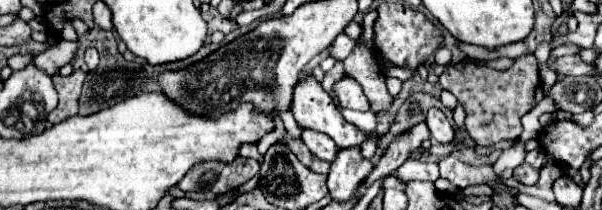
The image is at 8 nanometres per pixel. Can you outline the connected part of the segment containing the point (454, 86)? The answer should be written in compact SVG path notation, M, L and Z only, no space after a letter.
M521 56L505 72L491 70L487 66L465 64L463 70L447 66L439 76L443 90L449 90L465 110L465 126L469 136L479 146L493 146L501 140L515 140L521 136L521 116L527 114L539 100L543 100L541 78L535 56Z

